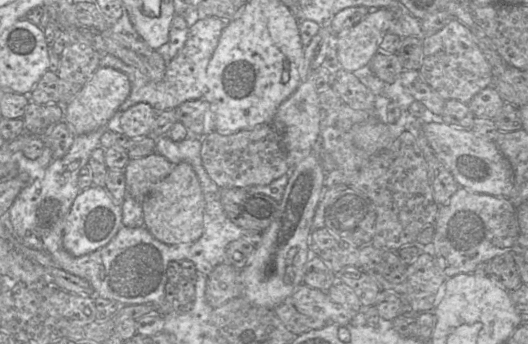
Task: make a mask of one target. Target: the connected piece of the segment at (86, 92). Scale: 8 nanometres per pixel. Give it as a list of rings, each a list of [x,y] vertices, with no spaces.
[[[98,66],[90,78],[64,107],[63,121],[74,135],[83,135],[105,126],[114,117],[130,92],[128,77],[114,68]]]

